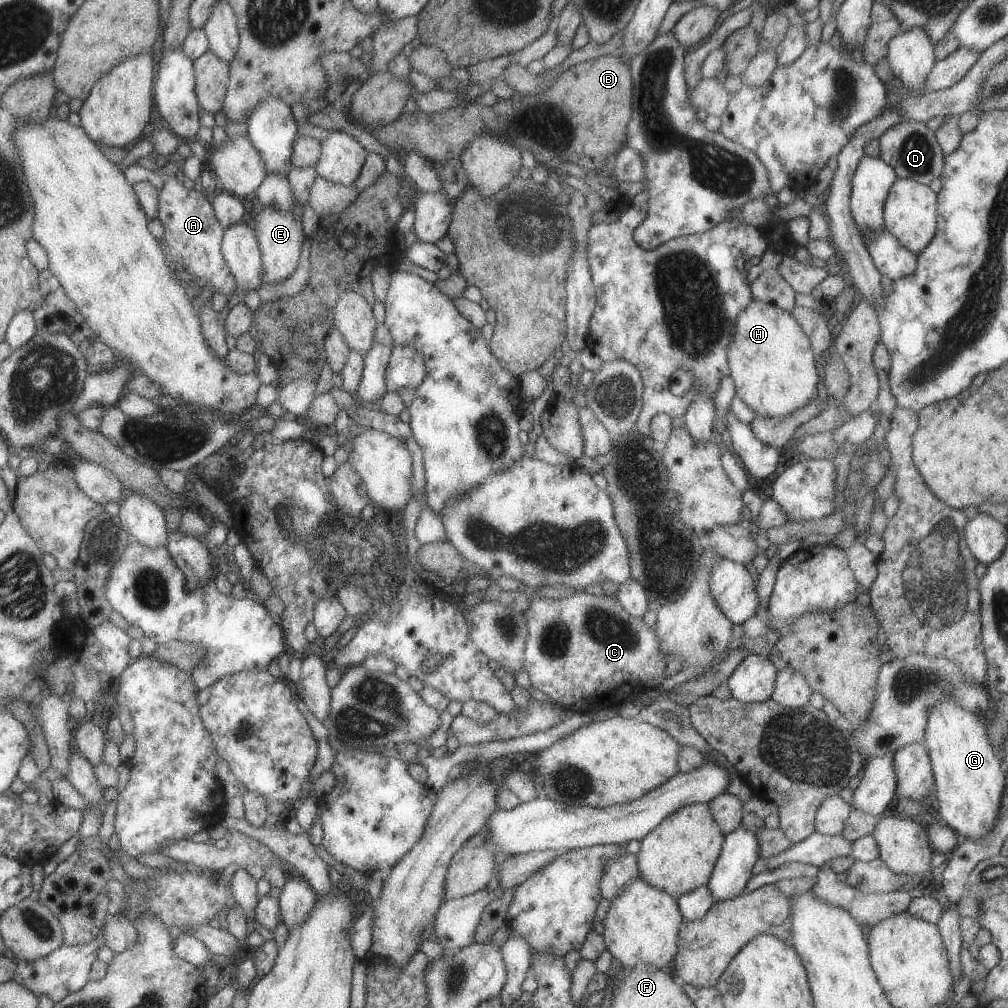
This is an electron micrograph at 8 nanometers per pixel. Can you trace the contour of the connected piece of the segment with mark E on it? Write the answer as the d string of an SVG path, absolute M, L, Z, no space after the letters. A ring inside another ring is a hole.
M265 206L260 214L249 215L249 221L255 228L256 240L262 251L262 284L272 284L272 282L278 284L290 278L290 274L298 268L302 245L307 238L302 229L301 218L296 218L292 211L280 212L280 210Z

